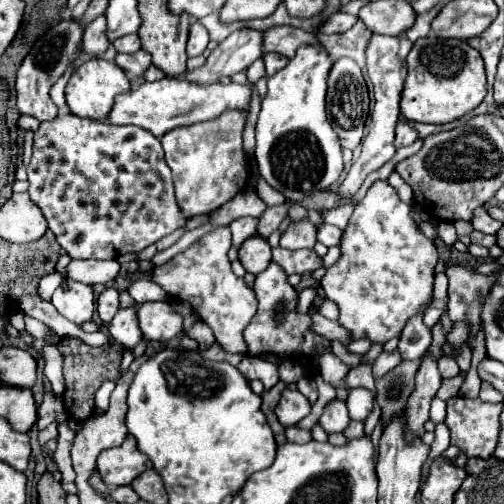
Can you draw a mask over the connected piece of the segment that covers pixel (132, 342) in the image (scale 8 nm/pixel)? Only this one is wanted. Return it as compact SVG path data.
M134 307L118 311L116 317L112 319L112 323L108 325L108 329L110 329L112 339L126 349L134 349L138 345L138 341L142 339Z

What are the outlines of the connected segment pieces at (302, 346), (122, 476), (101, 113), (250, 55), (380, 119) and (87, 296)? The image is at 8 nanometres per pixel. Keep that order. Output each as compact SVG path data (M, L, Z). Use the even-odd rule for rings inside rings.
M270 263L268 269L256 275L252 289L258 299L258 311L254 319L248 323L248 327L244 329L244 341L248 345L248 355L252 357L258 357L262 353L292 355L306 369L320 371L320 351L316 351L316 347L330 347L332 343L310 329L312 325L310 315L298 313L298 293L286 281L284 269L276 263Z
M128 435L120 447L112 447L108 451L102 451L98 455L96 467L102 475L102 479L110 487L118 485L130 485L140 473L152 467L148 455L138 451L136 439Z
M88 59L72 73L66 85L66 103L74 115L102 121L110 115L114 97L128 91L130 91L130 81L126 73L120 67L116 67L116 63L108 63L106 59Z
M240 29L226 37L206 59L206 65L194 71L188 71L186 79L192 79L200 85L216 83L220 75L232 75L250 67L256 59L262 57L262 31Z
M372 35L372 39L368 41L366 47L366 67L368 67L368 75L372 79L374 85L374 111L372 111L372 123L370 123L370 131L362 143L362 153L360 157L352 163L344 183L340 185L340 195L348 201L352 193L356 193L356 189L362 185L362 181L366 179L368 173L380 169L386 161L390 161L396 153L396 145L394 145L394 131L396 131L396 123L400 117L400 93L404 87L404 79L406 79L406 55L412 49L412 41L404 35L396 35L396 37L388 37L388 35Z
M70 279L62 281L60 287L54 291L52 305L60 311L60 315L70 319L78 327L92 321L92 315L96 311L92 287Z

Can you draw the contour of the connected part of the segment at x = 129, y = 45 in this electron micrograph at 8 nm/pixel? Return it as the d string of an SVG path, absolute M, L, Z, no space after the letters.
M136 33L116 39L116 41L114 41L114 47L116 47L118 53L136 53L136 51L142 49L142 47L140 47L140 39L138 39Z

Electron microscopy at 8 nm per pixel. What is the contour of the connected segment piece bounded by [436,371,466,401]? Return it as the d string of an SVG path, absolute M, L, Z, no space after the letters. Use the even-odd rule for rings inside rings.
M461 371L455 377L442 380L442 385L437 392L437 397L447 401L449 398L457 396L466 374Z

